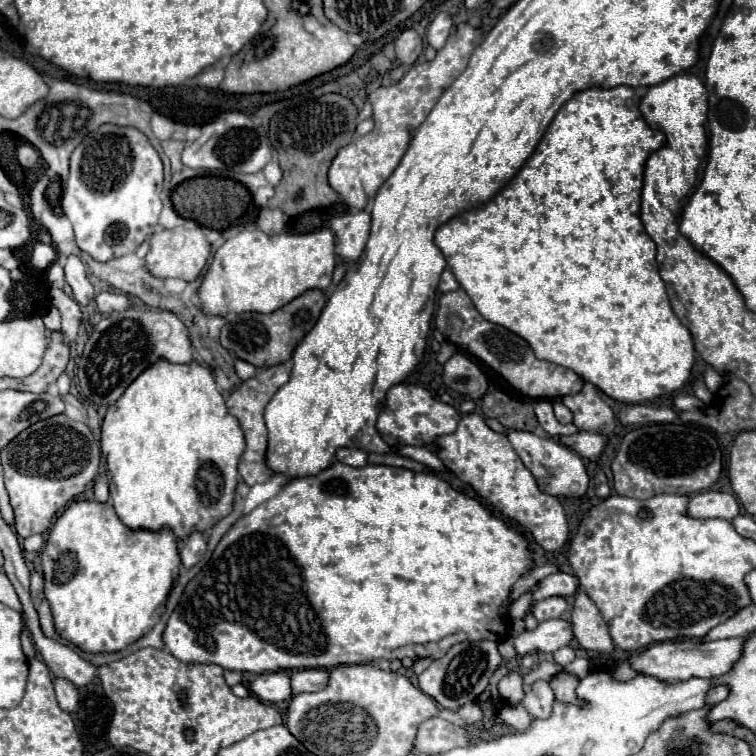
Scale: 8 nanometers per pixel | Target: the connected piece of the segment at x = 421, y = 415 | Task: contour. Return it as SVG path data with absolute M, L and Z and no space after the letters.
M396 384L388 390L386 406L380 412L376 428L382 436L382 440L392 448L398 448L398 446L424 446L424 448L430 448L430 450L436 452L438 450L436 438L444 436L444 434L452 434L456 430L458 422L460 422L458 410L444 404L444 402L434 400L432 394L426 388L422 388L418 384L412 384L412 386Z

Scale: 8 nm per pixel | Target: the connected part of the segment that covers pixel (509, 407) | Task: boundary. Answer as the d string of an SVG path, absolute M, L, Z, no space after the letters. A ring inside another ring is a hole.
M488 392L482 398L482 412L486 418L498 420L504 428L532 432L538 426L532 404L514 400L504 392Z

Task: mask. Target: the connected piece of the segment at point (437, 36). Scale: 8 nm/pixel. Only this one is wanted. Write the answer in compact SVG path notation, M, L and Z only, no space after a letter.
M440 12L428 26L426 40L434 50L440 50L446 44L446 38L450 36L452 30L452 18L448 12Z

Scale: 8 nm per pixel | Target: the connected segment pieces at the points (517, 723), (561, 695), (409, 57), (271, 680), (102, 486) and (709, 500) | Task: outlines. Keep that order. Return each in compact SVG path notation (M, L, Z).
M514 704L514 706L504 706L500 710L500 718L510 724L514 730L526 730L532 722L532 716L528 716L526 708L522 704Z
M560 672L556 674L552 680L550 680L550 686L556 694L556 700L560 702L572 702L572 704L582 704L578 698L576 698L576 686L578 686L578 680L576 676L568 674L568 672Z
M412 28L404 30L396 40L396 56L404 66L412 66L424 50L424 40Z
M266 672L252 680L250 690L254 696L258 696L262 702L284 702L292 698L290 688L290 674L288 672Z
M98 478L94 482L94 498L98 502L110 502L110 494L108 494L108 482L104 478Z
M700 492L688 500L686 516L690 518L724 518L732 520L740 514L736 498L728 492Z

